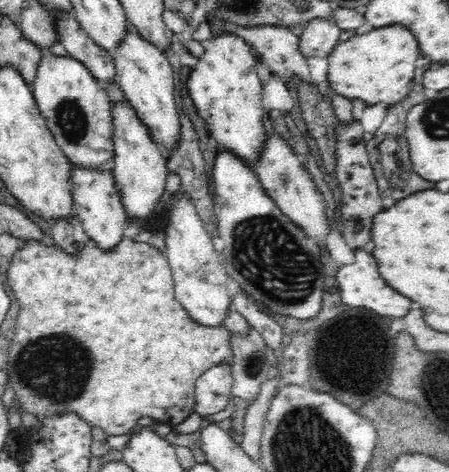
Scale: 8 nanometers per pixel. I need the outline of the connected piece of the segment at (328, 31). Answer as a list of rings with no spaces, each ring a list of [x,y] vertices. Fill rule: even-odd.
[[[314,17],[305,24],[300,49],[306,58],[312,55],[328,56],[339,43],[342,31],[334,18]]]

